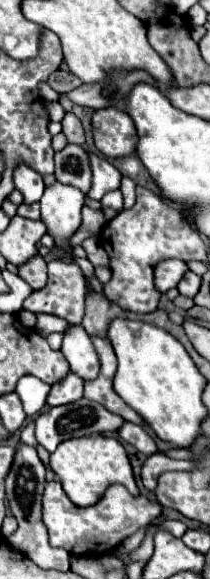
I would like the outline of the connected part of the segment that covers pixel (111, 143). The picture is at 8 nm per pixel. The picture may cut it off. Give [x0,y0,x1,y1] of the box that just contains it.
[93,106,137,158]

